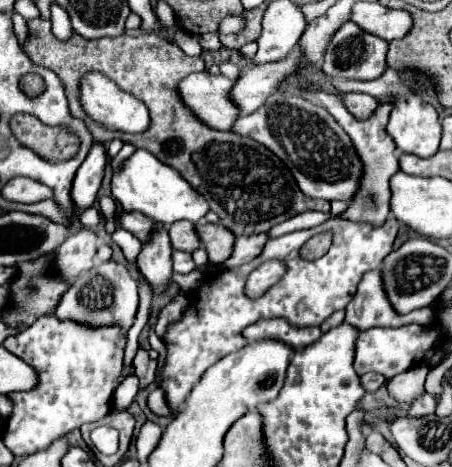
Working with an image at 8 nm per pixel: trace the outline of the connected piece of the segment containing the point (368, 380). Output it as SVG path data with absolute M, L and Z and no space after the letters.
M372 372L372 374L362 374L360 376L360 384L364 386L364 390L366 392L376 392L380 386L384 386L384 376L382 374L376 374L376 372Z

